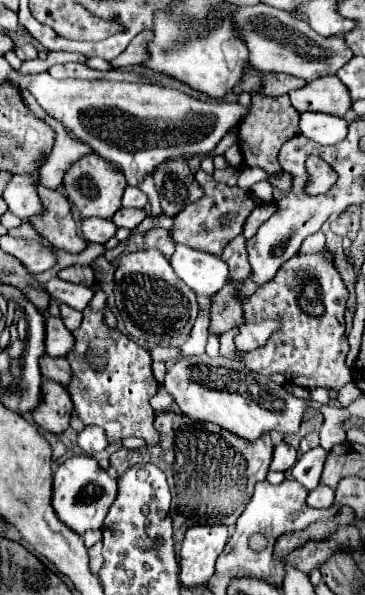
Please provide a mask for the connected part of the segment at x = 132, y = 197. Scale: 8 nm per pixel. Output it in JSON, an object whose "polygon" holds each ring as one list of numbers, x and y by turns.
{"polygon":[[127,186,125,194,123,194,123,206,131,206,131,208,143,208,147,204,147,196,135,188,135,186]]}

